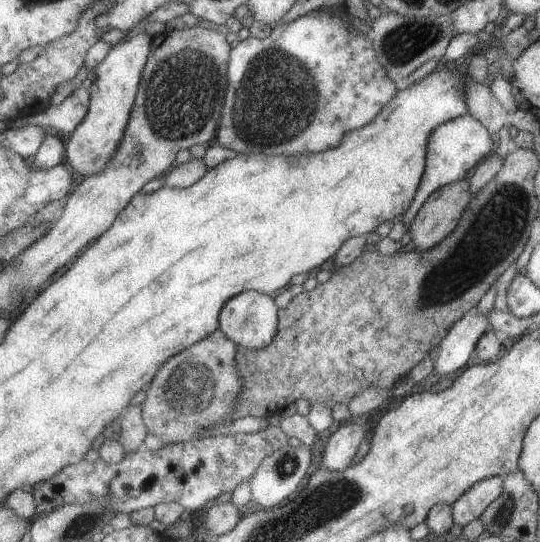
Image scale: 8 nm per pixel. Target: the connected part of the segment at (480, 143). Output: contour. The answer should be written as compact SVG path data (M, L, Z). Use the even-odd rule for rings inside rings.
M469 114L449 120L436 127L428 139L426 162L420 184L409 209L402 215L404 228L409 228L422 203L434 191L441 189L444 185L466 179L476 165L494 153L495 145L495 138Z

